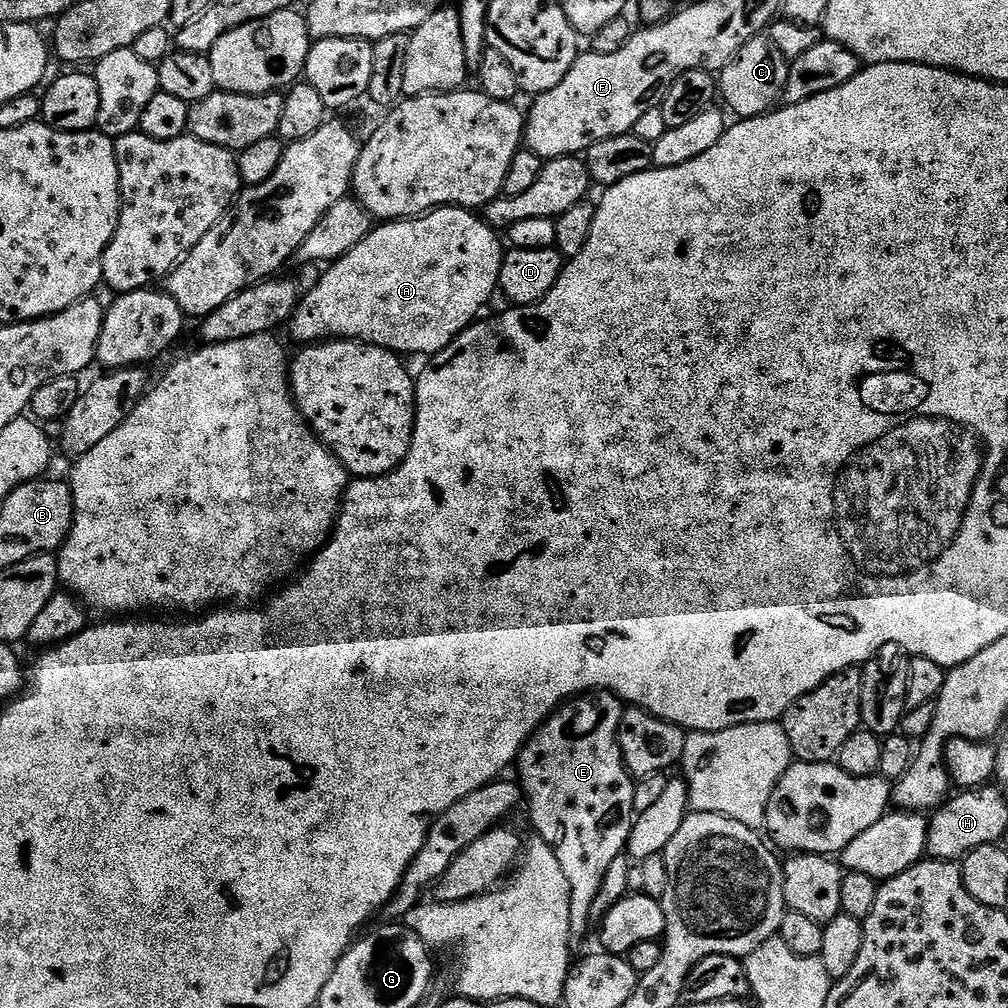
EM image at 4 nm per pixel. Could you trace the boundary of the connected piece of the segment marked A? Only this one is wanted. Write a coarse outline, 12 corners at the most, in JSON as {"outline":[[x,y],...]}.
{"outline":[[475,211],[373,227],[290,321],[431,358],[497,295]]}

